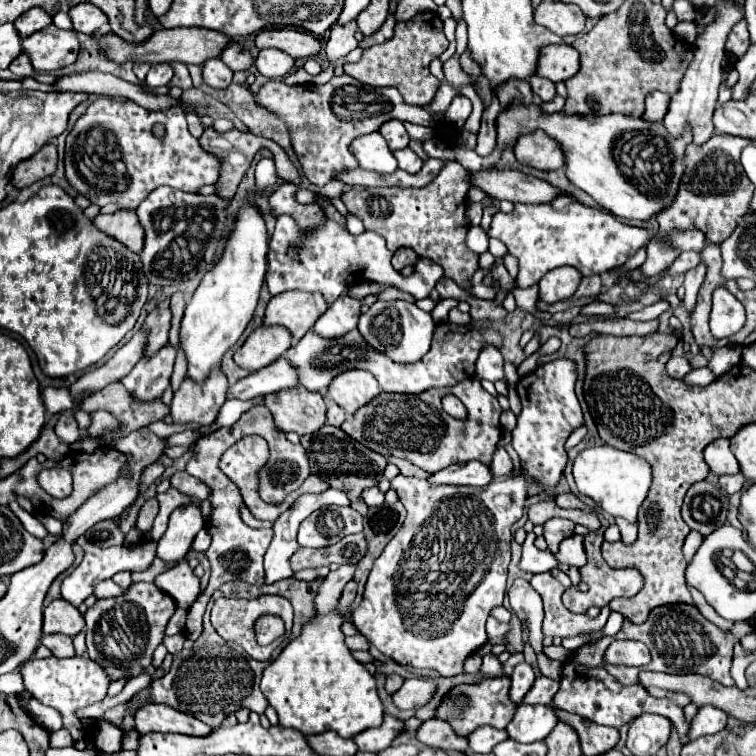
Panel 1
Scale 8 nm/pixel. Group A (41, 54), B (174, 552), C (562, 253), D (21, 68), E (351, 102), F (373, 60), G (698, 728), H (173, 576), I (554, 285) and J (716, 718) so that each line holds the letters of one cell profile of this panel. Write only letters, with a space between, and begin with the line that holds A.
A
B
C
D
E
F
G J
H
I

